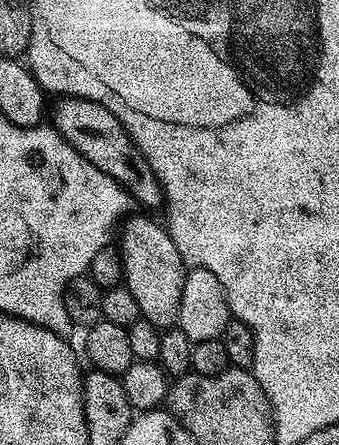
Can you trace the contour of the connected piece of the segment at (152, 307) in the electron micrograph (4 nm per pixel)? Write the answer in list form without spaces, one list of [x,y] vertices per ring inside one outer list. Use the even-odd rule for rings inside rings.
[[[145,213],[138,214],[135,218],[127,217],[121,223],[116,234],[116,249],[122,255],[122,277],[128,292],[140,304],[140,312],[143,318],[147,318],[153,326],[170,328],[178,321],[180,312],[180,295],[184,292],[184,280],[186,279],[187,265],[182,261],[180,252],[176,252],[176,244],[172,240],[169,229],[158,222],[153,222]]]

